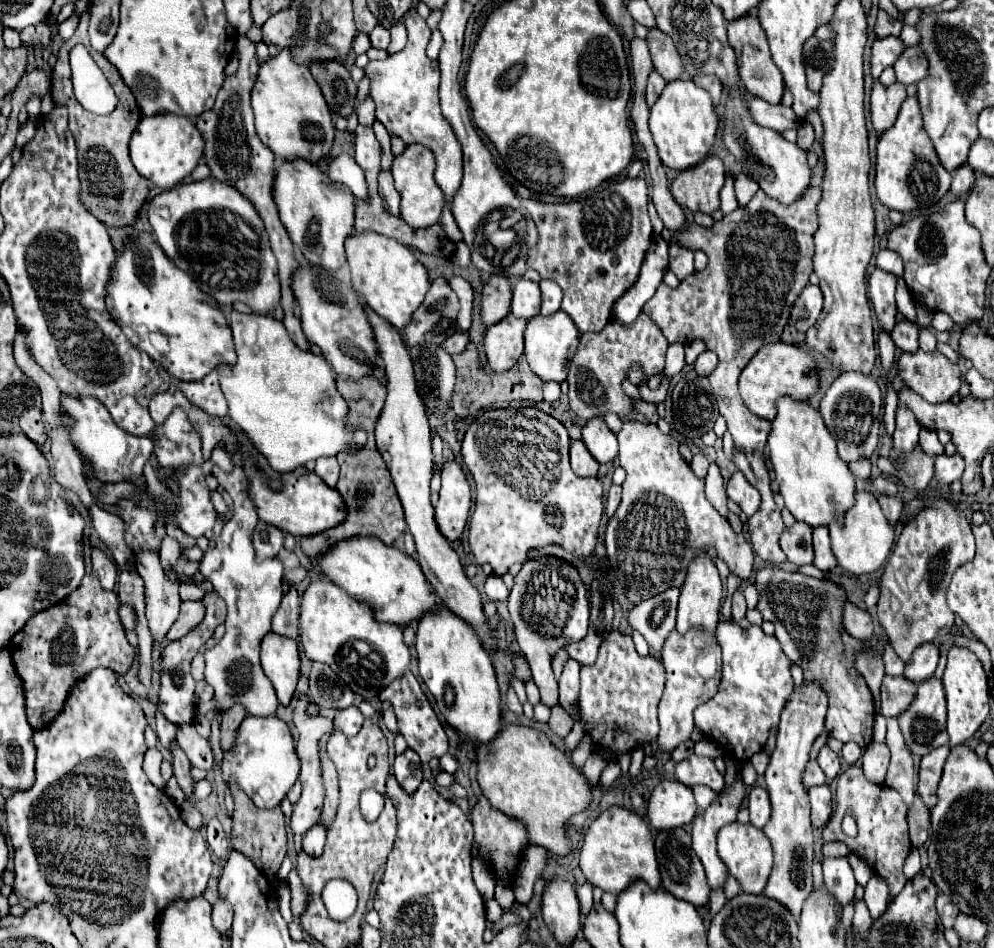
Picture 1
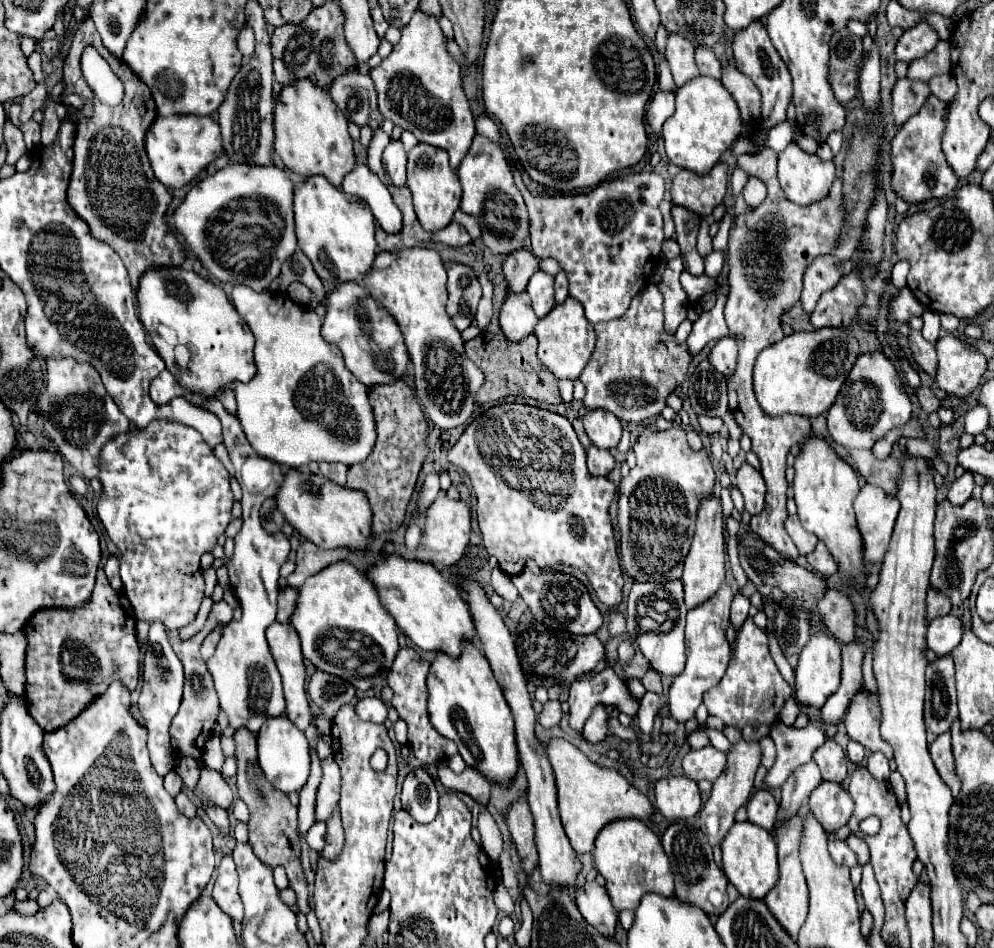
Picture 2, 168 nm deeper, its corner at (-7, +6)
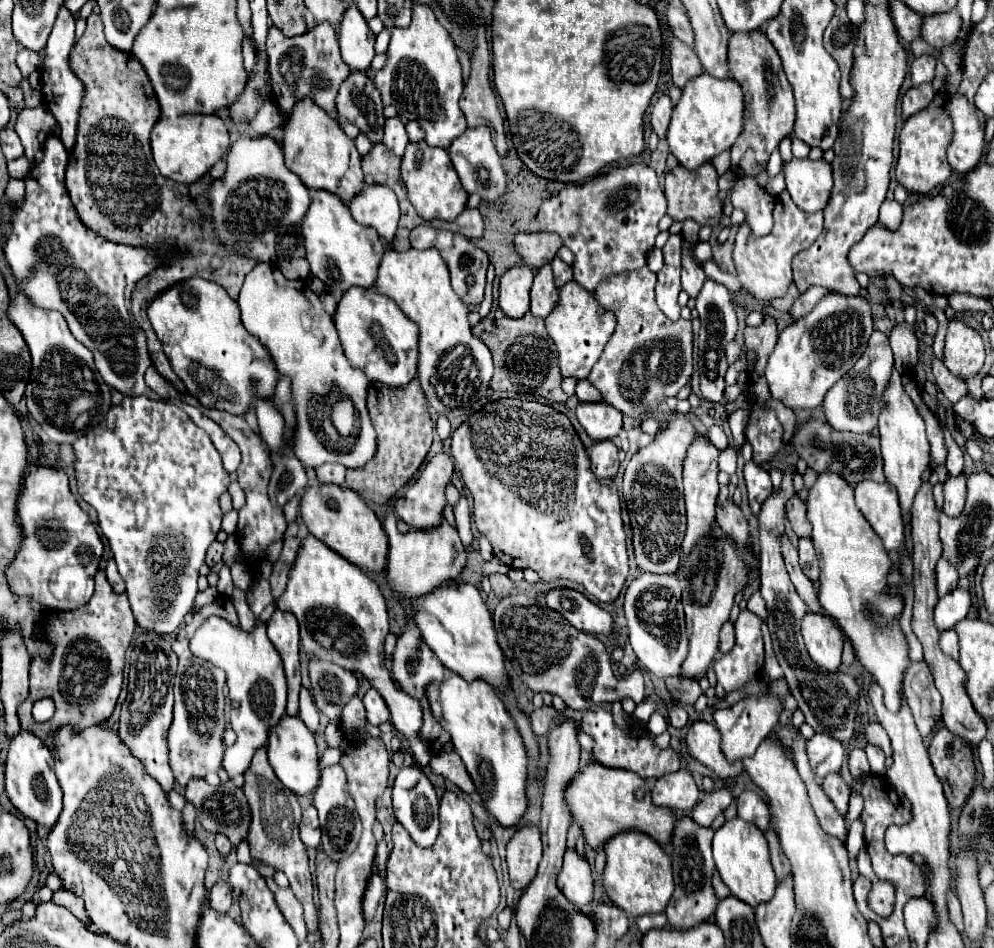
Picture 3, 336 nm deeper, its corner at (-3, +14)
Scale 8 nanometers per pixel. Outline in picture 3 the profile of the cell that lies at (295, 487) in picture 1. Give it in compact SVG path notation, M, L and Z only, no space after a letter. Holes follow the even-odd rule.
M320 484L304 488L300 504L302 518L310 534L324 542L328 548L332 548L336 554L368 572L382 572L386 568L388 536L376 514L366 506L366 502L358 494L350 492L348 488Z

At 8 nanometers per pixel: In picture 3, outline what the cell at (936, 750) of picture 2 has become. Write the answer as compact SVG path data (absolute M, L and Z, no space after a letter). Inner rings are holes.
M938 728L928 754L934 772L942 782L948 804L952 808L962 808L976 782L974 752L964 738L952 734L948 728Z

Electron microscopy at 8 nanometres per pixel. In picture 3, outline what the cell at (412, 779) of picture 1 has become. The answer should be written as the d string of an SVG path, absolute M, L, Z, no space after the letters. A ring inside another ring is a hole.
M414 766L402 768L400 774L394 780L392 798L394 798L396 820L406 828L406 832L412 838L412 842L416 846L420 846L420 848L430 848L436 842L440 820L438 820L438 798L436 798L434 786L428 780L428 776L422 770L414 768Z

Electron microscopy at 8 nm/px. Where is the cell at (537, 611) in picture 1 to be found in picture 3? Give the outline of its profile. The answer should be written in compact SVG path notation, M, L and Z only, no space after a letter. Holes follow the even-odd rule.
M552 590L546 594L546 604L560 612L580 632L610 634L614 630L612 616L576 590Z

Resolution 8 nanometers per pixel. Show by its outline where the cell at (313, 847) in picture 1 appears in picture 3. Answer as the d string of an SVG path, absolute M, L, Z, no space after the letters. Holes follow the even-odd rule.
M308 806L302 812L300 838L308 848L318 848L320 846L320 822L318 822L318 812L316 812L314 806Z

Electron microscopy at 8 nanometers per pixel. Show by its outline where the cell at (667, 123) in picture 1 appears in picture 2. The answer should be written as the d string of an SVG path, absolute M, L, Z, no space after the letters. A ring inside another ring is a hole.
M706 76L692 78L676 90L676 112L662 126L666 154L672 164L698 174L706 174L720 160L720 154L728 150L738 138L742 132L740 126L742 120L738 106L730 92L726 92L724 84Z

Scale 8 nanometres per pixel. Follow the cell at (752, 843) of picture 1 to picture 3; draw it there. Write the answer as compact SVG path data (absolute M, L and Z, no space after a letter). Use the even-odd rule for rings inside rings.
M738 816L728 820L720 830L716 830L714 842L712 842L712 852L714 852L714 862L718 868L718 874L720 874L722 882L730 888L732 896L750 904L752 908L768 902L774 896L776 874L770 864L768 842L754 824L742 822Z

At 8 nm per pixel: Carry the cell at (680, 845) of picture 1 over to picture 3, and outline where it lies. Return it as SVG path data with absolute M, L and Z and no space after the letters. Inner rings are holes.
M682 816L676 822L674 836L668 844L668 854L672 860L672 868L674 868L676 890L666 908L668 924L674 930L688 930L688 928L694 928L694 926L706 922L718 906L718 898L714 896L714 890L712 890L712 870L714 870L712 848L710 848L712 836L714 836L712 828L706 830L706 828L694 824L688 816Z

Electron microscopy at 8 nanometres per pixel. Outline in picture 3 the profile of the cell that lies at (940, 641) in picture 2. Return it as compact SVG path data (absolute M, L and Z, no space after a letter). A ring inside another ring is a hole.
M954 588L952 592L948 592L944 598L938 600L936 608L934 608L934 620L940 632L954 628L960 620L966 618L968 610L972 606L972 596L966 588Z

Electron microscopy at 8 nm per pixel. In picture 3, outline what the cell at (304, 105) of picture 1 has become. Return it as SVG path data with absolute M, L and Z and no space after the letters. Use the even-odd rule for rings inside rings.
M298 104L298 108L294 108L294 112L288 116L286 128L282 128L282 132L286 166L298 174L306 188L332 192L344 204L364 190L364 174L360 166L362 156L358 154L354 140L350 140L342 128L338 128L334 120L322 112L322 108L314 108L312 104Z

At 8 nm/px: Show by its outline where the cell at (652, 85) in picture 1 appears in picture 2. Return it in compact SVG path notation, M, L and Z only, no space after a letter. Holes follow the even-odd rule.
M658 88L646 110L648 124L652 126L654 132L660 134L664 120L668 120L672 114L674 114L674 92L666 92L666 90Z

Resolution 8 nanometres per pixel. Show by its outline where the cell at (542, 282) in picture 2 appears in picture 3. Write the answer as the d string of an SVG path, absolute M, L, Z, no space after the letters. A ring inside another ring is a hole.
M548 264L538 270L534 284L532 284L530 298L532 298L530 312L538 318L546 318L554 310L554 306L558 304L558 290L554 286L552 268Z

